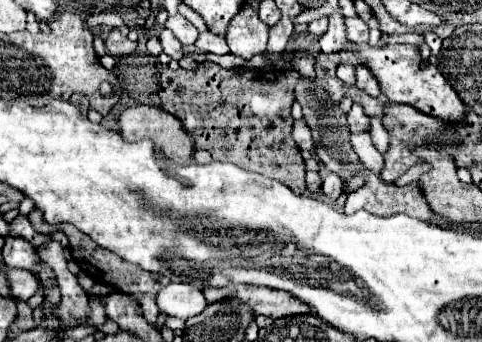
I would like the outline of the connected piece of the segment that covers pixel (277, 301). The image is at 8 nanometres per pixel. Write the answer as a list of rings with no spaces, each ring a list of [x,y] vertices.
[[[232,284],[226,288],[204,288],[204,294],[208,304],[218,302],[218,298],[228,298],[230,294],[234,294],[236,298],[240,298],[240,302],[246,302],[250,308],[254,308],[256,314],[264,314],[274,320],[296,314],[312,314],[312,308],[302,300],[294,298],[292,294],[264,286]]]

